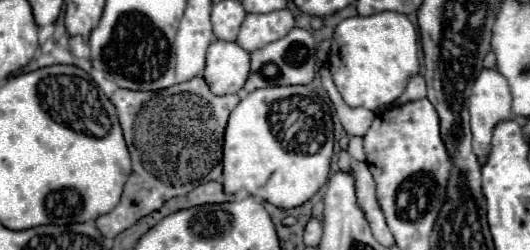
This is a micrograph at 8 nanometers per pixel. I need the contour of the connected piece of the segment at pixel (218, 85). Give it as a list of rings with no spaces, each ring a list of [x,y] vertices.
[[[213,41],[203,79],[215,95],[239,93],[249,77],[249,53],[233,41]]]

